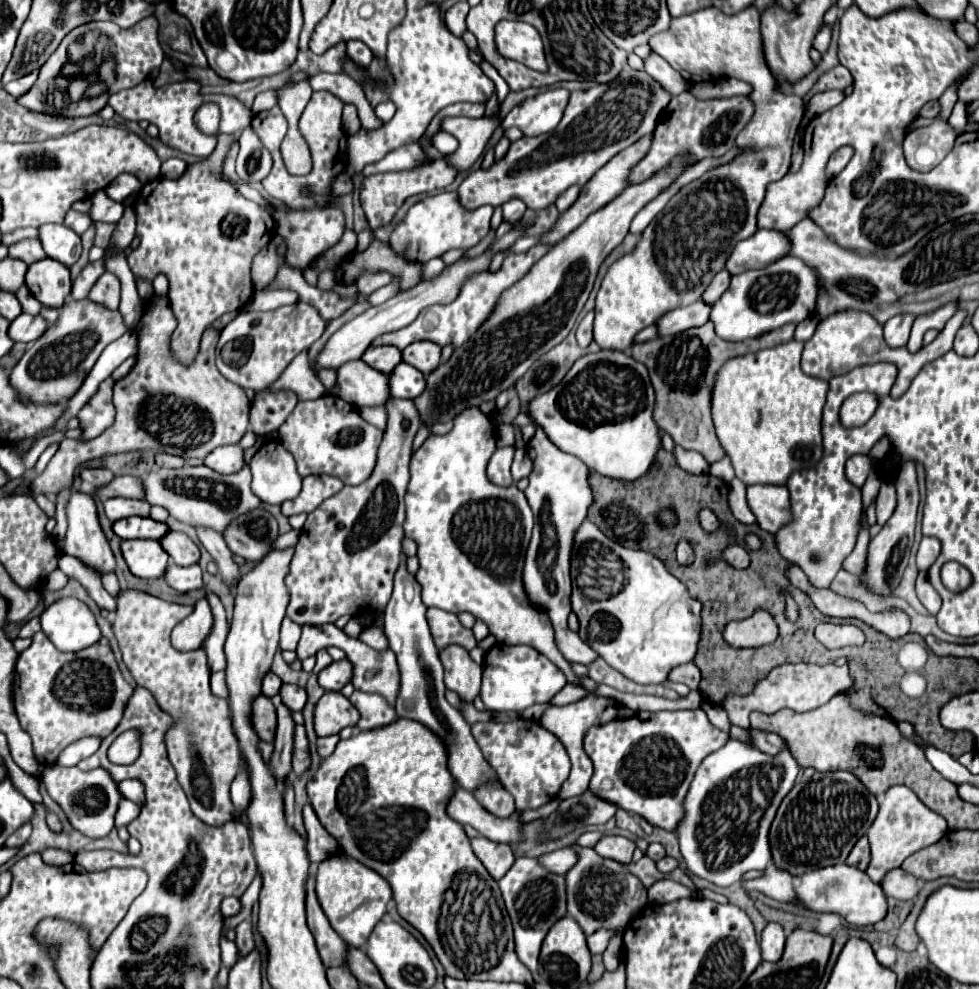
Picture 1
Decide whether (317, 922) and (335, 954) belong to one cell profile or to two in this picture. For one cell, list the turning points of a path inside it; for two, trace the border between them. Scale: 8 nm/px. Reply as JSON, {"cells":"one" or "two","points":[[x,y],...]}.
{"cells":"one","points":[[331,937]]}

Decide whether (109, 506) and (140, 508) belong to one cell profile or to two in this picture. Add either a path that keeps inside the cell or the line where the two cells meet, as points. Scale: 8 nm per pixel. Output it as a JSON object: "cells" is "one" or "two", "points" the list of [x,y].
{"cells":"one","points":[[125,508]]}

